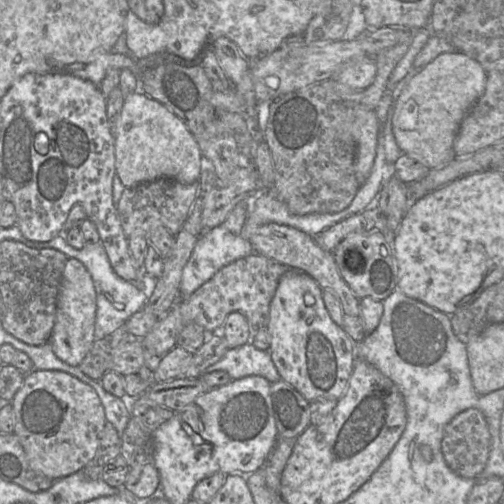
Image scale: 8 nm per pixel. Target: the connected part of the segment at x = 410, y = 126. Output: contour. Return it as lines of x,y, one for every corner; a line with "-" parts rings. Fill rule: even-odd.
460,52
440,54
427,64
404,86
395,104
392,130
402,153
416,159
429,170
441,168
453,161
453,144
461,123
484,93
485,86
485,70
476,60

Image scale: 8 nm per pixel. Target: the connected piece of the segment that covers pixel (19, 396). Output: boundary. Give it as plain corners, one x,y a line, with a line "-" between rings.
33,370
25,375
11,404
15,415
13,433
19,438
34,470
57,480
82,470
94,460
107,420
101,400
90,385
63,371

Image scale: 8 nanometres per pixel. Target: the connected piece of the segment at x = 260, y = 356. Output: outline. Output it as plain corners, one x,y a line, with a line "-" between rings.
251,343
229,349
217,363
209,366
204,373
225,371
232,380
249,376
261,376
270,383
281,380
269,351
261,351

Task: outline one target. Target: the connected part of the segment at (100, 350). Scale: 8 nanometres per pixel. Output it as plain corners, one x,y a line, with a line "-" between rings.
125,323
101,340
95,340
80,365
88,377
99,380
108,372
134,373
147,366
142,338
132,336

